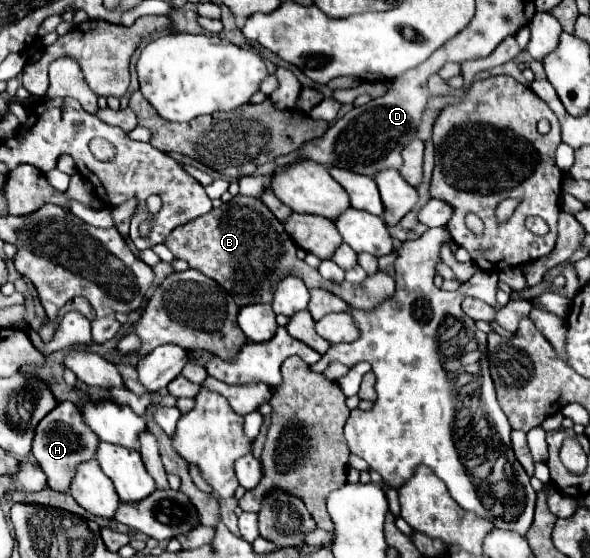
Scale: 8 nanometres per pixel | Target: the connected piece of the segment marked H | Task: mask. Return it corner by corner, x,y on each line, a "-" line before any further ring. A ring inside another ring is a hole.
60,402
42,422
36,426
34,432
34,442
32,442
32,456
40,464
42,472
46,474
48,486
56,492
68,492
70,482
74,478
74,470
82,464
94,458
98,450
100,438
86,426
80,410
72,402

